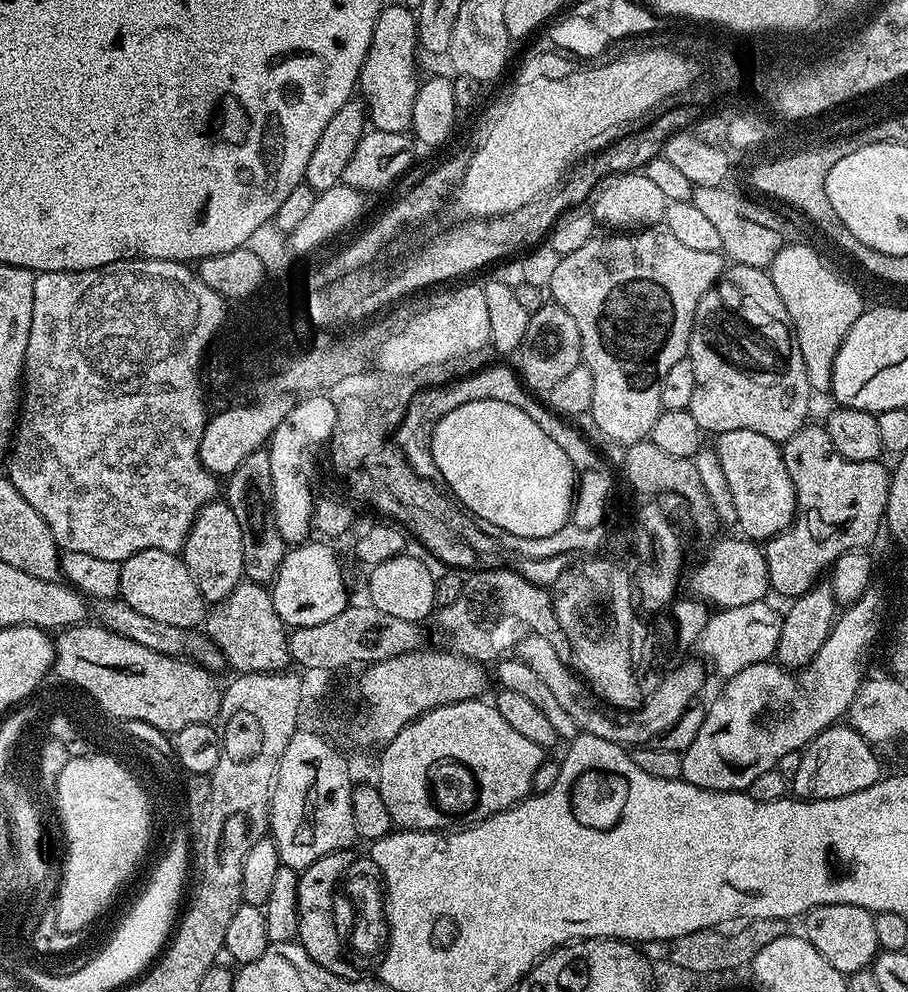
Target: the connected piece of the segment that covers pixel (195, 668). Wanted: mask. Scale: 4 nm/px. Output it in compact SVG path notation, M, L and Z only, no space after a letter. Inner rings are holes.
M96 622L65 628L55 639L58 642L59 673L69 676L75 684L84 684L91 692L96 692L97 698L117 718L129 716L131 720L148 723L160 732L174 734L187 724L212 724L219 717L221 685L216 685L217 677L211 671L191 659L147 649Z

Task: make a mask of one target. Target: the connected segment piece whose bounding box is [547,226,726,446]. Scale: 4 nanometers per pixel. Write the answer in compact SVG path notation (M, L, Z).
M653 226L643 230L632 230L627 234L604 235L608 236L603 236L603 234L597 235L590 242L586 242L586 246L574 250L574 254L566 254L560 257L558 267L554 269L554 278L550 278L547 287L552 291L551 299L559 304L562 310L566 310L566 314L570 314L570 318L574 318L575 324L578 325L578 334L582 342L582 350L580 351L582 362L588 367L590 374L594 374L594 402L592 403L591 410L594 422L598 424L598 428L601 430L605 441L616 440L623 446L627 446L651 437L654 422L658 422L658 414L662 410L660 406L662 378L666 378L666 373L670 371L670 366L674 366L674 362L687 357L688 343L692 333L692 319L698 310L698 302L702 302L704 295L724 275L726 260L720 252L701 254L698 250L688 249L683 242L678 242L678 238L674 238L674 234L670 234L660 226Z

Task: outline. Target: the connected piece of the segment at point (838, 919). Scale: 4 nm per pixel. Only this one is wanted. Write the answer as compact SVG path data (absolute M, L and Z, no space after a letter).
M820 904L811 908L802 917L804 923L803 935L834 966L834 970L842 973L857 972L869 967L875 960L877 952L881 951L878 934L874 931L874 913L862 906L849 904Z

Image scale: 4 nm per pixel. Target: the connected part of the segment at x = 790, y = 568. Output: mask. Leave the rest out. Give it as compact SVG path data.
M805 423L790 439L783 441L782 451L790 482L796 491L796 514L792 523L763 545L768 571L768 586L773 593L795 598L816 587L820 576L829 571L835 560L846 550L867 549L868 543L882 532L885 523L884 511L888 505L890 472L875 460L848 460L834 446L831 434L823 423Z

